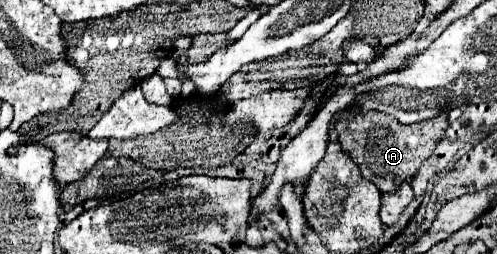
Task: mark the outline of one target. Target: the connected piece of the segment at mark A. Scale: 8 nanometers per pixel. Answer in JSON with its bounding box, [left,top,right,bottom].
[336,112,448,192]

